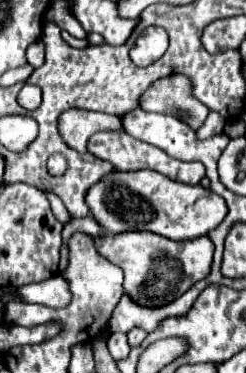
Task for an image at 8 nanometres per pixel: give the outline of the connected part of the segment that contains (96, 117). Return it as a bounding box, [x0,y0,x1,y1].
[59,109,123,153]

